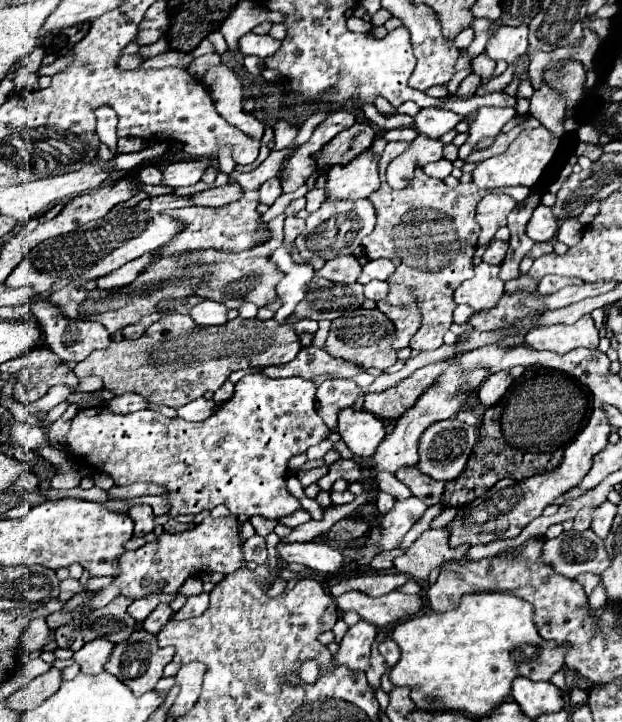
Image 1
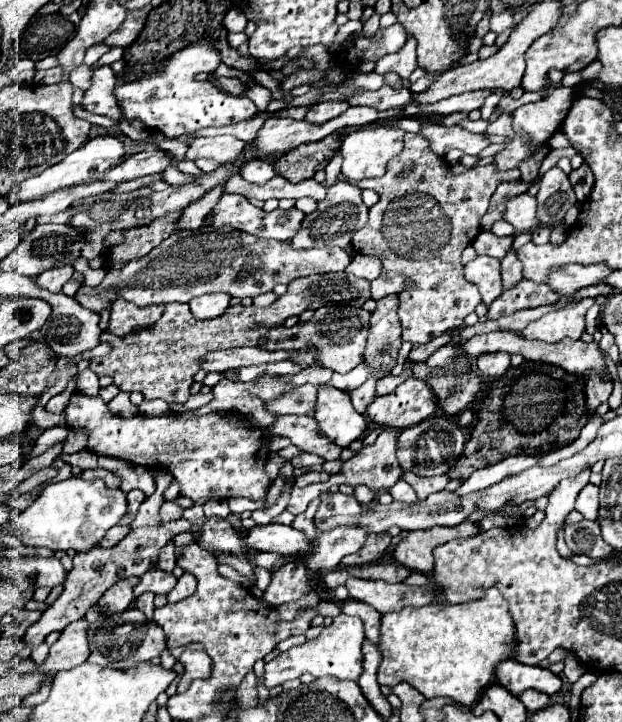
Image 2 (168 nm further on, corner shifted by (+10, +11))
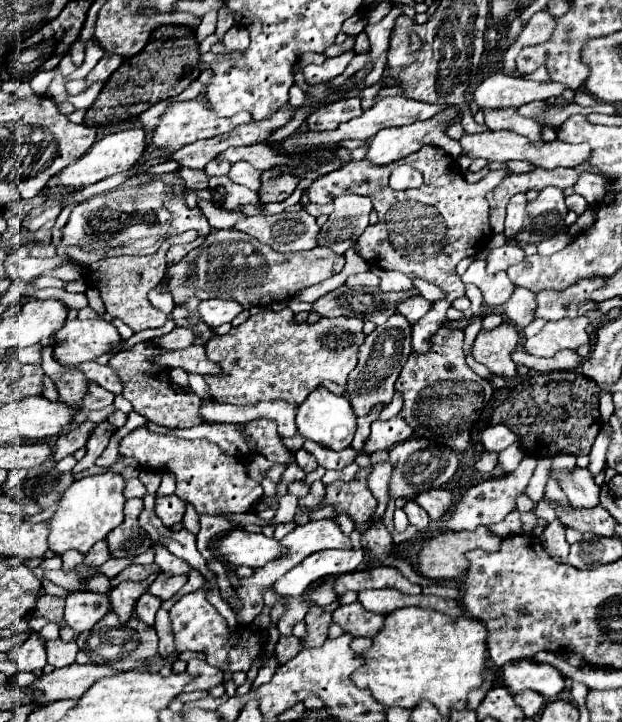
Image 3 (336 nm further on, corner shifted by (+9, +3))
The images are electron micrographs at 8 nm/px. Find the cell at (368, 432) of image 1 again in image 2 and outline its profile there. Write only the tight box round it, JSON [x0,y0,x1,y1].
[314,385,368,447]

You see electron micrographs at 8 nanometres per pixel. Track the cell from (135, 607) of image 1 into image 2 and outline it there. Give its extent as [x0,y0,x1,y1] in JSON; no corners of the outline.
[134,569,176,597]

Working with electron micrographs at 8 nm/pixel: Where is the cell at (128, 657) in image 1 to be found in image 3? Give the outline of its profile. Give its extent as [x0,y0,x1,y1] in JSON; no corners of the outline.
[77,613,157,671]

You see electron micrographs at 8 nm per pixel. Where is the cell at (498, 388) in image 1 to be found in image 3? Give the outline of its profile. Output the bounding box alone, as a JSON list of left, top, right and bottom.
[473,323,519,377]

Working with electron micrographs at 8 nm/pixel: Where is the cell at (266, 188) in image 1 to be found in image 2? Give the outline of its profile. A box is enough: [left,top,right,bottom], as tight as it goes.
[240,161,276,185]

